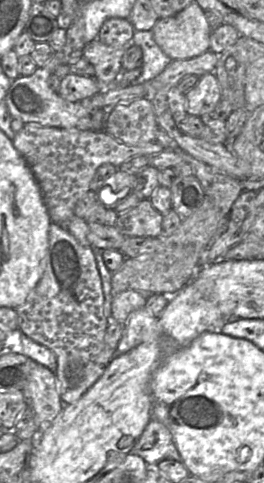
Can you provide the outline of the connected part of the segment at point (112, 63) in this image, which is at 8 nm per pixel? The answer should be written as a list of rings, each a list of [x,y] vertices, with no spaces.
[[[98,38],[86,44],[83,56],[94,66],[95,77],[102,84],[113,84],[122,71],[125,47],[115,48],[103,44]]]

